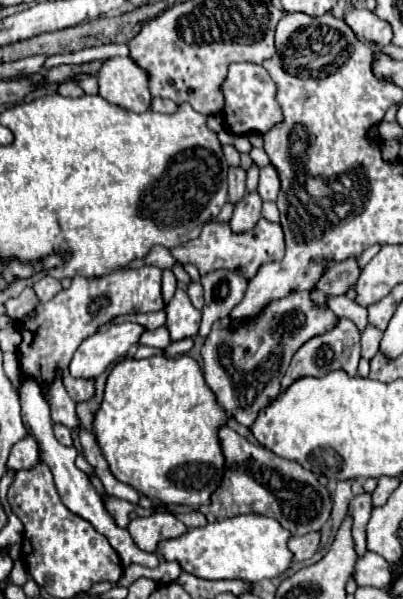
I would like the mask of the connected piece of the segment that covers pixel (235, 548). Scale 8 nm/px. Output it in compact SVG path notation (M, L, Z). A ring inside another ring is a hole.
M238 515L218 523L206 523L198 529L188 529L182 537L164 539L158 543L158 553L166 561L176 561L186 573L202 579L244 579L258 583L286 571L292 563L292 553L286 543L290 533L272 517Z

